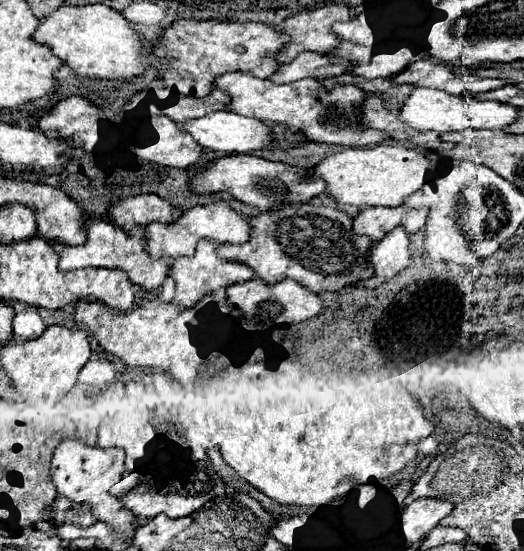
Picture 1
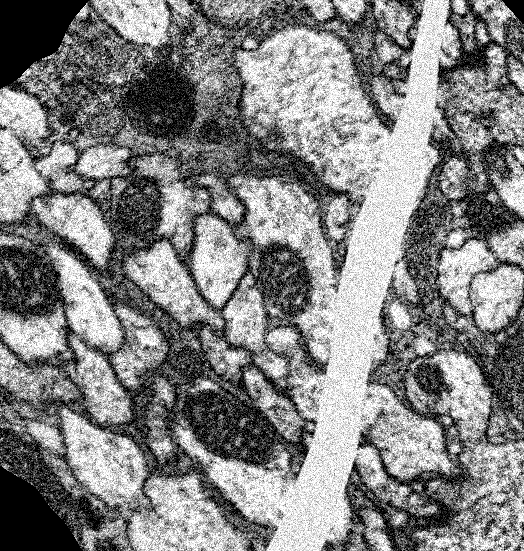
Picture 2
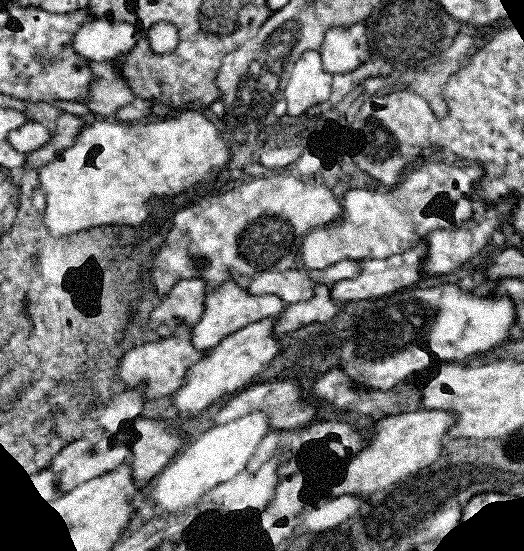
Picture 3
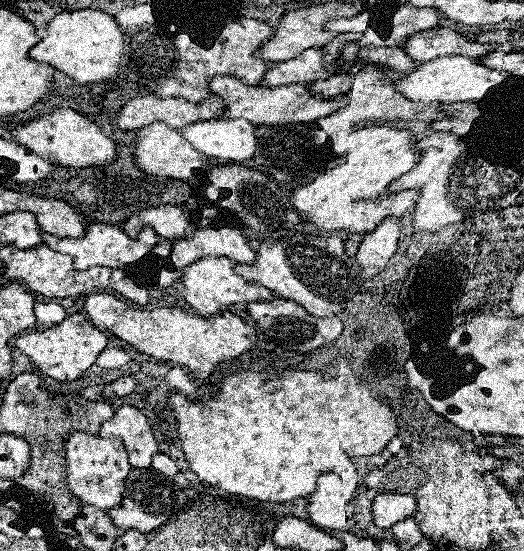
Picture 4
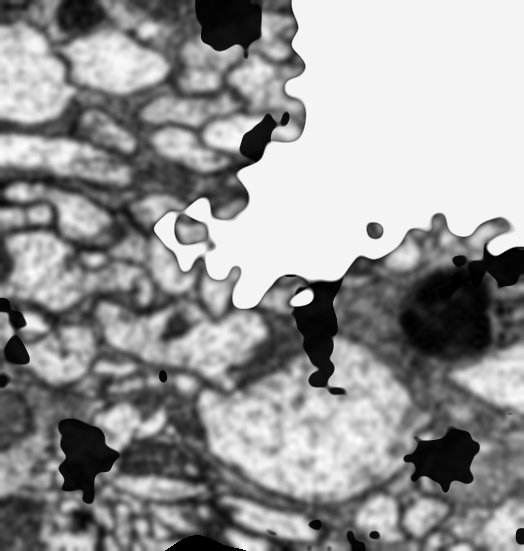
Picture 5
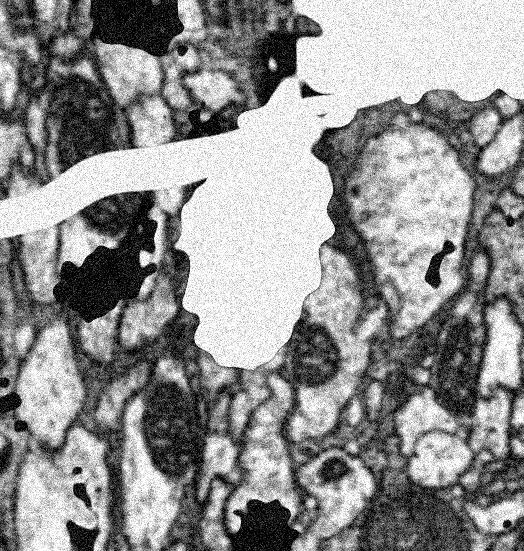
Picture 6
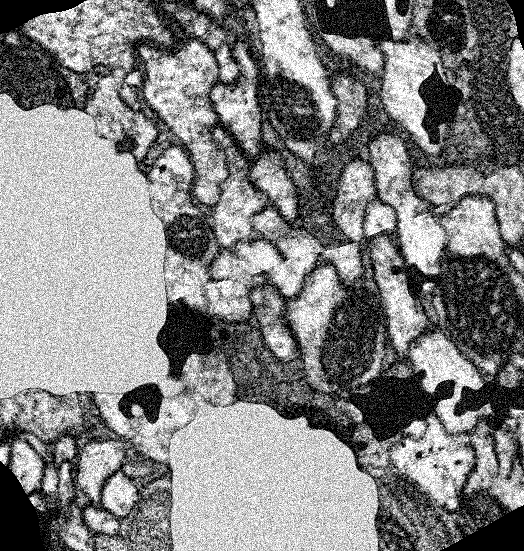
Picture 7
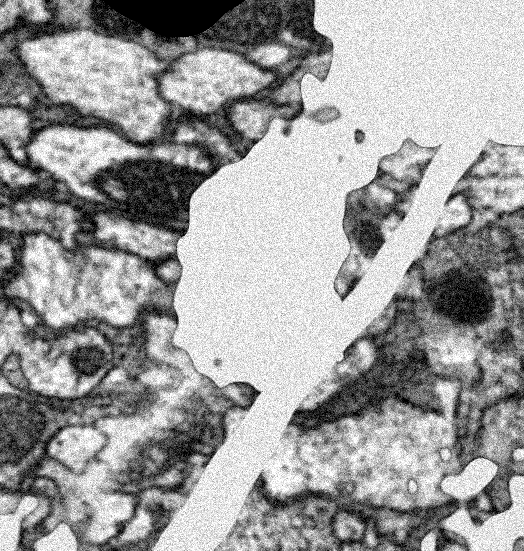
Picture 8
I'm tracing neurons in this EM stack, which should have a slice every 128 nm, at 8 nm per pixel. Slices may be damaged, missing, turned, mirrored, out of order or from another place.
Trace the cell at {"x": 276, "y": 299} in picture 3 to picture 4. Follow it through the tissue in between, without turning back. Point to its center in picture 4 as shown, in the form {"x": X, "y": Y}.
{"x": 208, "y": 284}

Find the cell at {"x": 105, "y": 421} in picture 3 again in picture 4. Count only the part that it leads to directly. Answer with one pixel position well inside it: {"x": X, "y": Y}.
{"x": 377, "y": 249}

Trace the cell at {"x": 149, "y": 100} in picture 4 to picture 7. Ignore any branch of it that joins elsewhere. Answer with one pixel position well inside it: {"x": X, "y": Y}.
{"x": 389, "y": 159}

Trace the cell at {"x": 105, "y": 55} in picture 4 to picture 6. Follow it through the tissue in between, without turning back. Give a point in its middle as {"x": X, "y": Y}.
{"x": 49, "y": 393}

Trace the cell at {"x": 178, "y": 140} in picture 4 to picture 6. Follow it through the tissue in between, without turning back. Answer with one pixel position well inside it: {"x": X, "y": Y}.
{"x": 142, "y": 322}

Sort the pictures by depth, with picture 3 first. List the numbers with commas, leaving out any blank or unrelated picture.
3, 8, 2, 6, 7, 5, 1, 4

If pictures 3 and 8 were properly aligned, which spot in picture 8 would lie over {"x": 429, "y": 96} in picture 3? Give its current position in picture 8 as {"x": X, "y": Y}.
{"x": 16, "y": 375}

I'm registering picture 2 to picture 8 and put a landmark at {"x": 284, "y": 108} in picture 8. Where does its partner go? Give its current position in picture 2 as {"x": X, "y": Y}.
{"x": 63, "y": 364}

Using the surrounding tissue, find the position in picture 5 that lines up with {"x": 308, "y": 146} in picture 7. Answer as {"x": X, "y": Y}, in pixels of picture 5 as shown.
{"x": 146, "y": 171}

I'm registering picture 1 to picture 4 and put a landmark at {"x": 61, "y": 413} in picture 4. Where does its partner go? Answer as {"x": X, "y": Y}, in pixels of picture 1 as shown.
{"x": 57, "y": 432}

